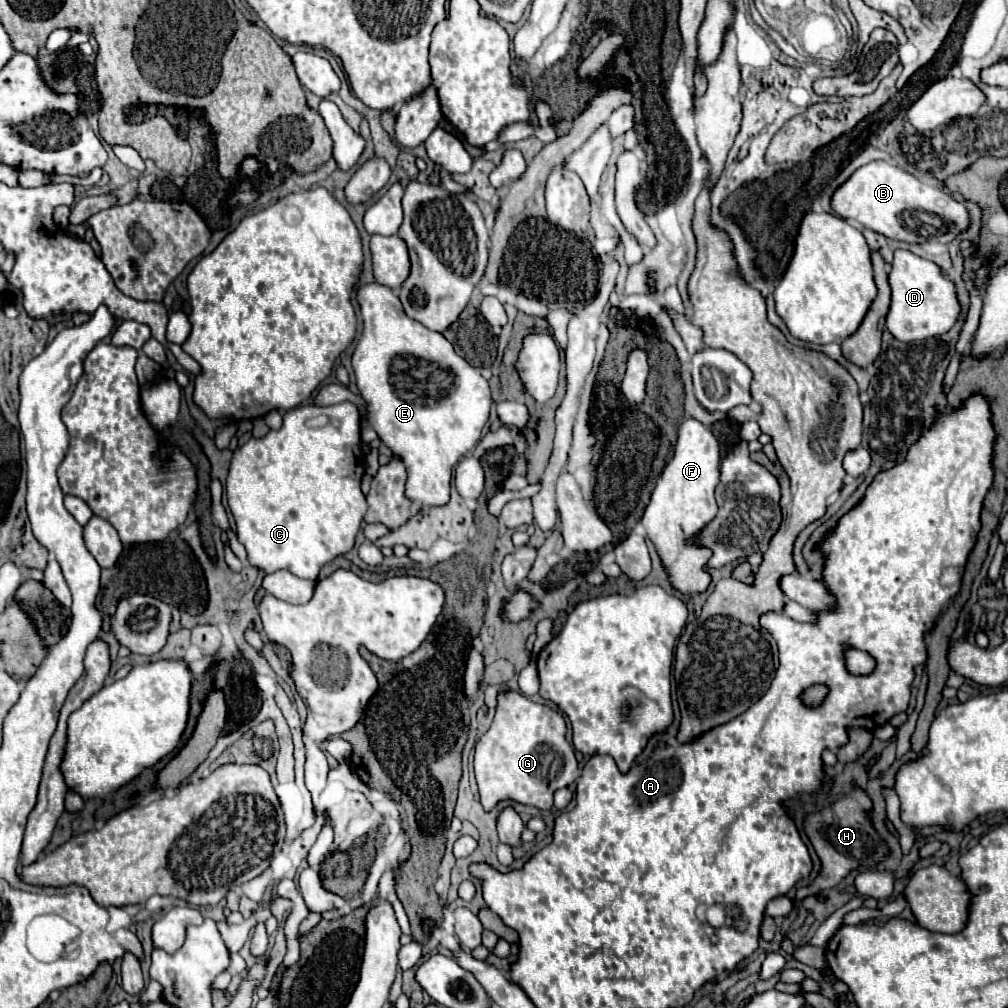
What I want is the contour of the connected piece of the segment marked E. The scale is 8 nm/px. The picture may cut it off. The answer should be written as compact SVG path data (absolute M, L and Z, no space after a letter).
M378 283L364 285L358 289L358 303L362 311L364 329L352 355L352 367L356 373L356 385L360 389L360 395L368 405L370 425L378 433L378 437L392 449L392 453L404 459L408 467L406 497L412 499L416 507L444 505L450 499L448 489L452 469L466 453L476 447L482 427L488 421L492 403L488 381L480 375L476 367L472 367L454 351L452 343L442 333L430 331L418 321L410 319L404 313L400 299L392 293L390 287Z

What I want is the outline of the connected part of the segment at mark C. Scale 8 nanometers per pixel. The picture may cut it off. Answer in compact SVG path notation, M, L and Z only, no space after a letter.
M350 401L326 407L306 403L290 409L278 431L238 447L226 495L250 565L266 573L286 569L296 577L316 581L322 565L348 553L354 545L368 509L360 491L362 475L360 413Z

